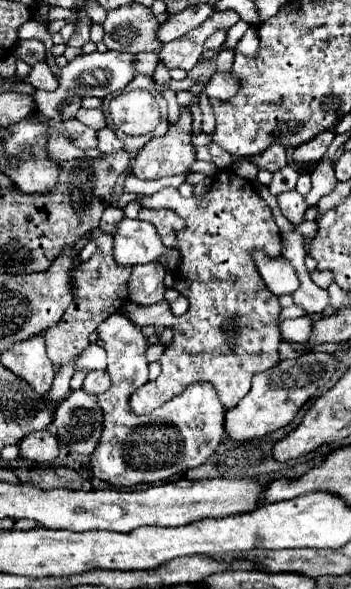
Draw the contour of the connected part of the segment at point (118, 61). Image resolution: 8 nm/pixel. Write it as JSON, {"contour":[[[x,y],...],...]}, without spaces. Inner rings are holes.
{"contour":[[[105,51],[105,53],[91,53],[83,55],[75,61],[71,61],[65,67],[59,67],[59,89],[53,93],[47,91],[35,91],[33,99],[37,105],[37,111],[45,117],[59,117],[63,121],[73,119],[75,111],[81,107],[81,97],[93,95],[93,97],[107,97],[113,93],[121,93],[137,75],[133,69],[133,61],[137,57],[133,53],[119,53],[119,51]]]}

